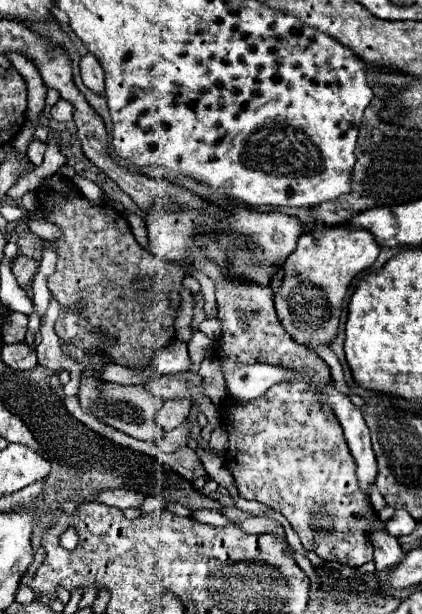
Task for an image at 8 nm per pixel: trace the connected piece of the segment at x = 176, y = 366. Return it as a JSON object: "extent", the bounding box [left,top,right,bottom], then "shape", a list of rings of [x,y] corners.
{"extent":[152,340,192,374],"shape":[[[174,340],[170,346],[158,350],[154,362],[152,362],[160,374],[174,374],[174,372],[184,372],[190,370],[192,360],[188,356],[186,342]]]}

